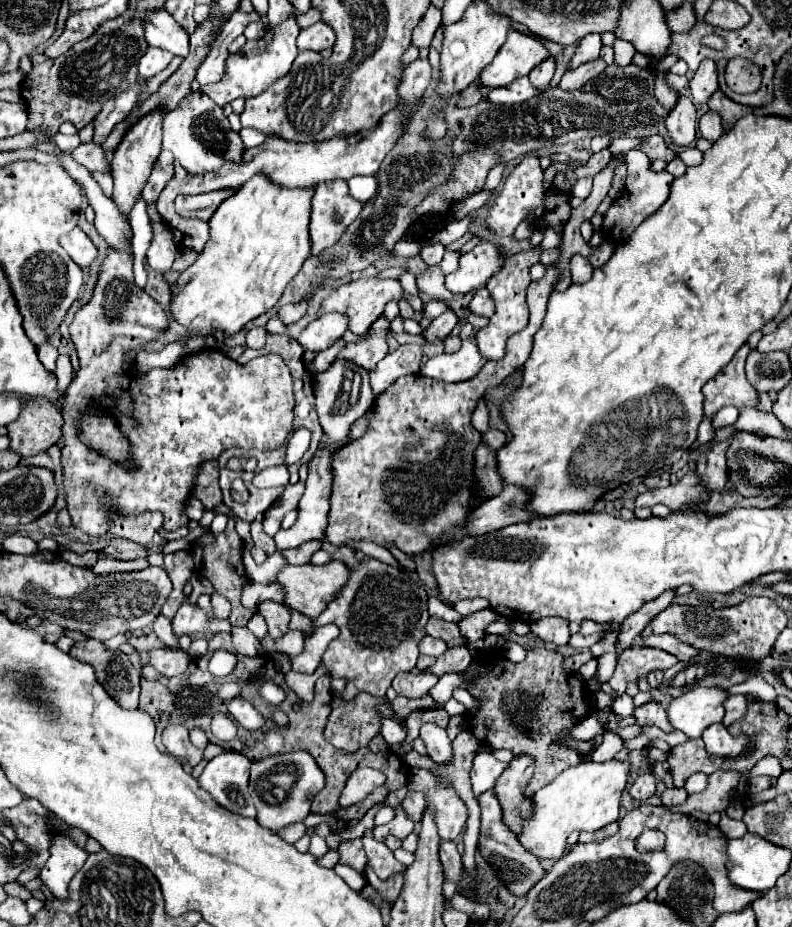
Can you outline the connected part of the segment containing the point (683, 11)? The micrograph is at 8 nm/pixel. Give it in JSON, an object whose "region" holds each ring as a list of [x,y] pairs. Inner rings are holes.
{"region":[[[683,2],[675,12],[667,12],[667,26],[675,32],[687,32],[695,24],[695,14],[693,14],[693,4]]]}

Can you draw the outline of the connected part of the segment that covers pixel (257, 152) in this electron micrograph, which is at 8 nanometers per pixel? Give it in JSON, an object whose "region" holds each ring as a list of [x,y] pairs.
{"region":[[[419,98],[411,108],[411,114],[399,112],[397,108],[387,112],[387,116],[383,116],[383,120],[379,120],[379,124],[373,130],[367,132],[359,132],[355,136],[335,136],[335,140],[323,140],[323,142],[293,142],[293,140],[281,140],[281,138],[273,138],[267,140],[265,144],[257,146],[257,148],[247,148],[243,154],[243,162],[241,164],[229,164],[223,166],[219,172],[211,172],[211,174],[199,174],[193,176],[189,172],[185,172],[185,168],[179,166],[179,162],[175,162],[175,174],[173,178],[167,182],[167,186],[163,188],[159,200],[157,200],[157,210],[163,216],[165,224],[171,228],[175,242],[181,248],[191,248],[201,252],[207,238],[209,238],[209,226],[205,222],[193,222],[191,218],[183,218],[175,212],[173,208],[173,200],[177,198],[177,194],[201,194],[201,192],[211,192],[211,190],[221,190],[221,188],[241,188],[255,172],[263,172],[267,174],[275,184],[279,186],[287,186],[287,188],[309,188],[309,186],[317,186],[321,182],[329,182],[329,180],[349,180],[353,176],[375,176],[379,170],[379,164],[383,162],[383,158],[387,156],[387,152],[391,152],[391,148],[395,148],[395,144],[399,142],[399,138],[407,132],[407,126],[413,118],[415,112],[419,112],[423,106],[423,98]]]}

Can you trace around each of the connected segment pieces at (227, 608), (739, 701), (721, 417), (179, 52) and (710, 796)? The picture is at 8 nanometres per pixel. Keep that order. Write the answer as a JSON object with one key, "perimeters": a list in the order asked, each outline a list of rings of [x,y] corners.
{"perimeters":[[[[213,594],[211,596],[211,606],[213,606],[213,612],[219,620],[225,620],[229,618],[229,612],[231,612],[231,604],[227,598],[223,598],[221,594]]],[[[731,696],[727,698],[727,704],[725,704],[725,718],[723,718],[723,724],[725,726],[731,726],[735,720],[741,720],[747,712],[747,696]]],[[[734,406],[724,407],[712,418],[711,425],[714,430],[726,426],[728,423],[734,424],[739,416],[739,410]]],[[[165,8],[145,12],[145,40],[149,46],[163,48],[173,56],[185,58],[189,54],[189,34],[181,28]]],[[[713,772],[709,776],[709,784],[703,792],[691,794],[687,798],[687,804],[681,808],[673,808],[671,812],[681,812],[681,814],[691,814],[693,810],[703,810],[707,814],[713,812],[725,812],[729,806],[729,794],[731,790],[739,784],[739,772]]]]}

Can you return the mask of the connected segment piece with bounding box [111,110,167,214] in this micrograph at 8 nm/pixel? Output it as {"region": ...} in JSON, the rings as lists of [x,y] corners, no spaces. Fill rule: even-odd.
{"region":[[[159,110],[159,112],[151,112],[147,116],[141,116],[137,120],[137,124],[131,126],[131,130],[123,136],[121,144],[117,146],[113,160],[111,160],[111,168],[113,168],[113,180],[115,180],[115,190],[113,190],[113,200],[115,204],[121,208],[123,214],[129,214],[135,198],[141,194],[147,176],[151,174],[151,168],[161,152],[161,134],[163,134],[163,116],[167,114],[167,110]]]}

